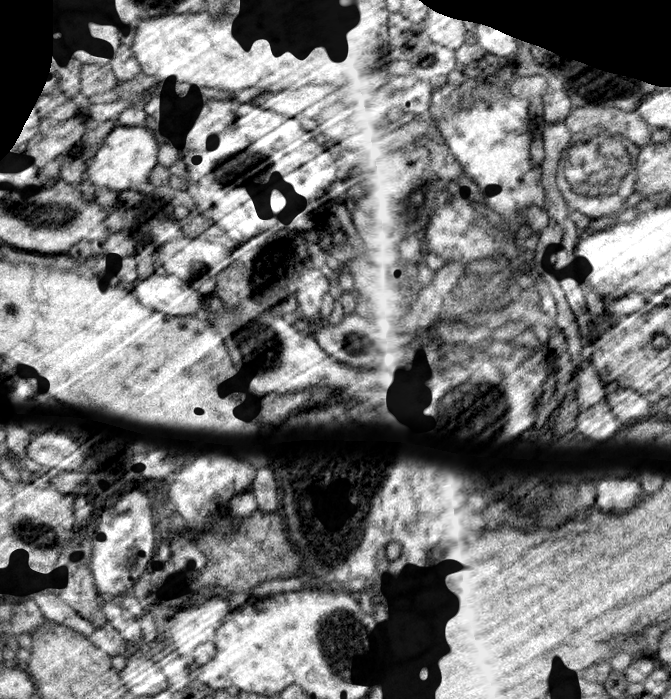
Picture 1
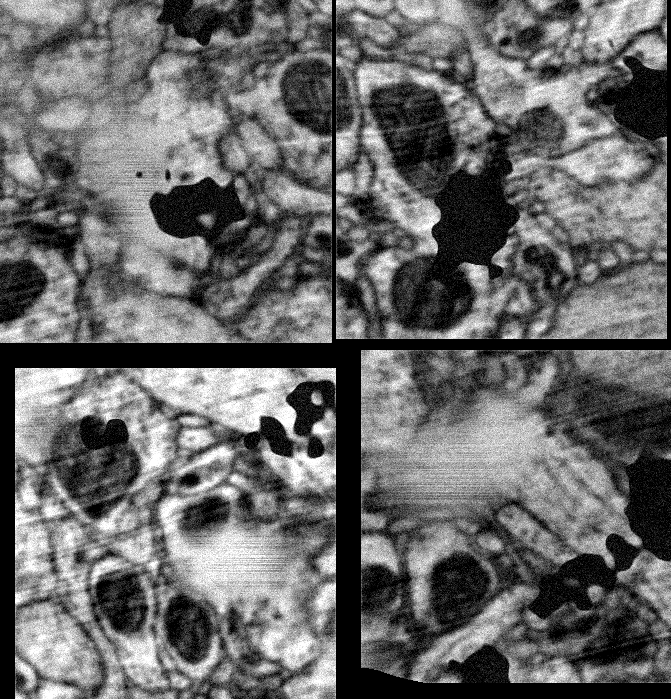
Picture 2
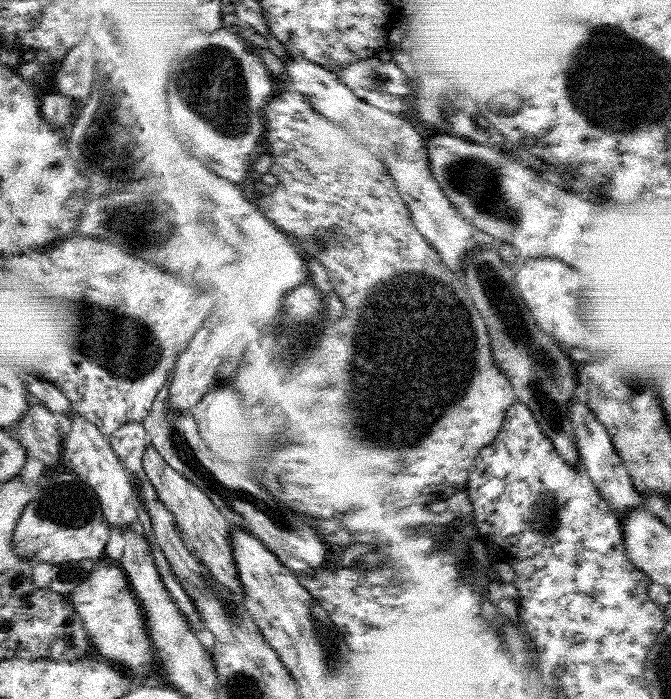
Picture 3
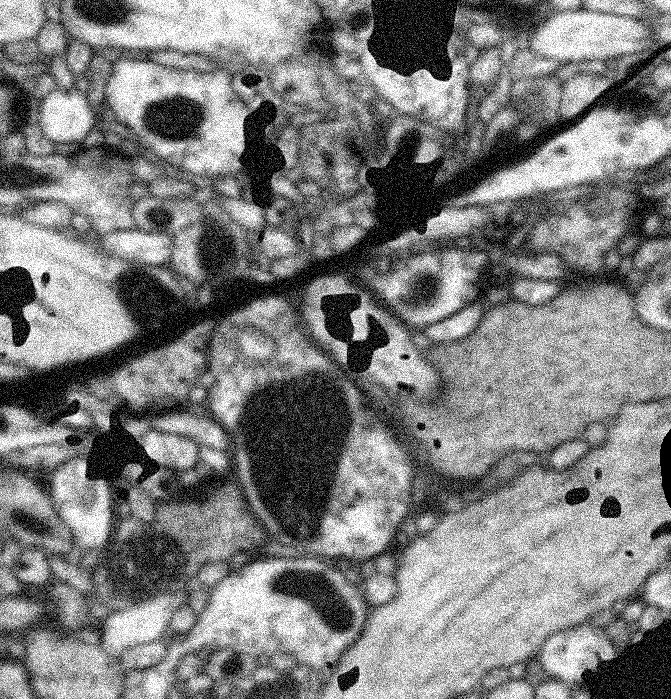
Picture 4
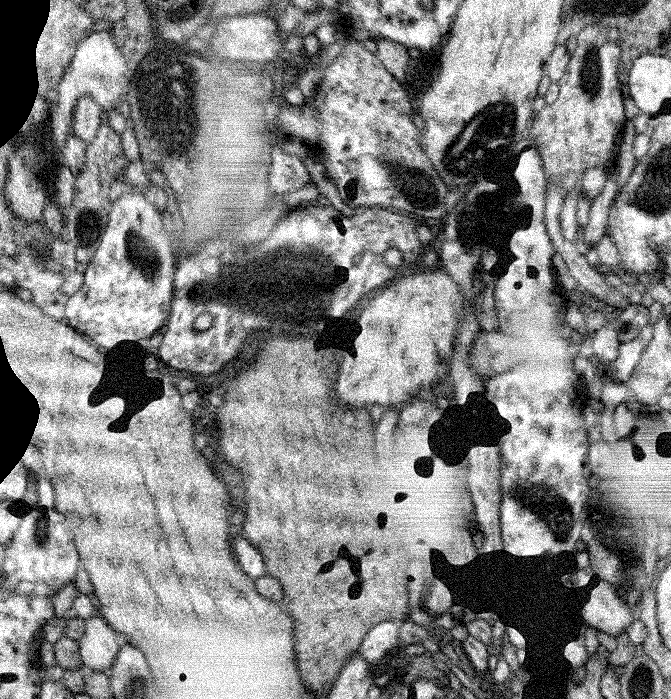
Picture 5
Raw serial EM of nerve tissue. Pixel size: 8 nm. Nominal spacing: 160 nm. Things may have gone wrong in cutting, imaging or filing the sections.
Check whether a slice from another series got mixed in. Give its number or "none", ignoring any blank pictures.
3

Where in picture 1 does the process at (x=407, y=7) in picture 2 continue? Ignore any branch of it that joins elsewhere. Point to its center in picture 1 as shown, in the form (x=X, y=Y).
(x=497, y=40)

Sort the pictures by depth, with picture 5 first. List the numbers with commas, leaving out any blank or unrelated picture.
5, 4, 1, 2

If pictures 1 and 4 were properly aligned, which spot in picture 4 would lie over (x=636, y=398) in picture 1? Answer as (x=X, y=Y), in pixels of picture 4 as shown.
(x=581, y=259)

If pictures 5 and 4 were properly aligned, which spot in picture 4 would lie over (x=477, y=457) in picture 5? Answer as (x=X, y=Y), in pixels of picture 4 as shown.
(x=433, y=235)

